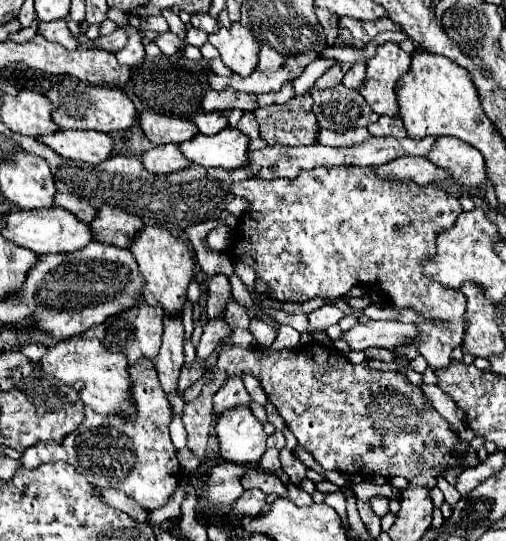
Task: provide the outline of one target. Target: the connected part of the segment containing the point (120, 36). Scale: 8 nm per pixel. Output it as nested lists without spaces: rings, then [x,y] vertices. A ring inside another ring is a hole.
[[[116,26],[116,30],[110,35],[100,36],[96,38],[94,42],[96,42],[96,46],[98,46],[99,49],[116,53],[126,46],[126,40],[128,40],[126,34],[128,34],[128,30],[126,30],[124,26]]]

